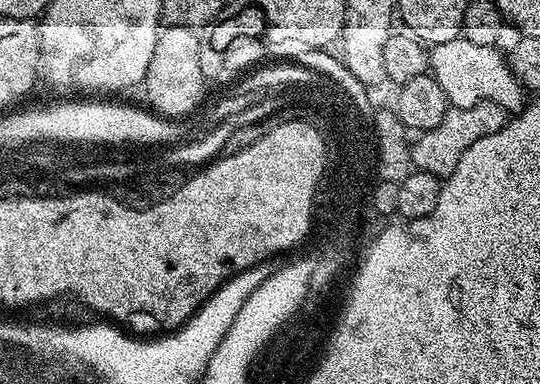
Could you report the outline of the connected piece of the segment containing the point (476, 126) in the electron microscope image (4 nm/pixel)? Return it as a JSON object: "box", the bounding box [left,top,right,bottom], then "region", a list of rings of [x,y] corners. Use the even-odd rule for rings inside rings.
{"box":[410,101,508,177],"region":[[[480,101],[468,108],[451,106],[447,110],[444,121],[440,121],[440,125],[436,125],[436,129],[421,132],[411,142],[410,153],[413,166],[417,170],[427,171],[439,177],[453,176],[456,165],[460,165],[460,157],[464,157],[467,149],[476,145],[476,141],[480,141],[480,137],[500,133],[500,129],[504,129],[507,122],[508,112],[495,101]]]}

